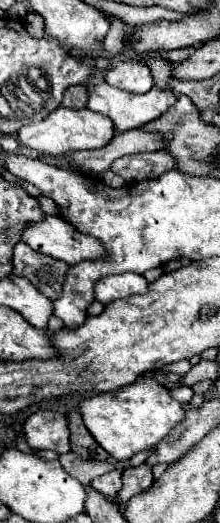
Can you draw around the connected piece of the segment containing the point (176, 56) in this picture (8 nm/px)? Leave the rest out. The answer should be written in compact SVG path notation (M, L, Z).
M185 48L185 50L173 50L173 52L167 52L167 54L163 54L163 56L167 58L169 64L177 64L177 62L181 62L181 60L187 60L193 52L195 52L193 48Z

